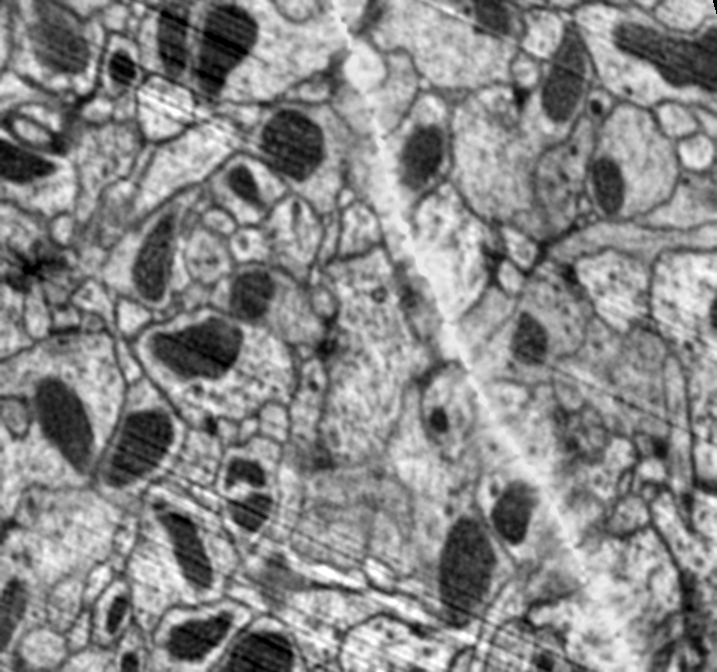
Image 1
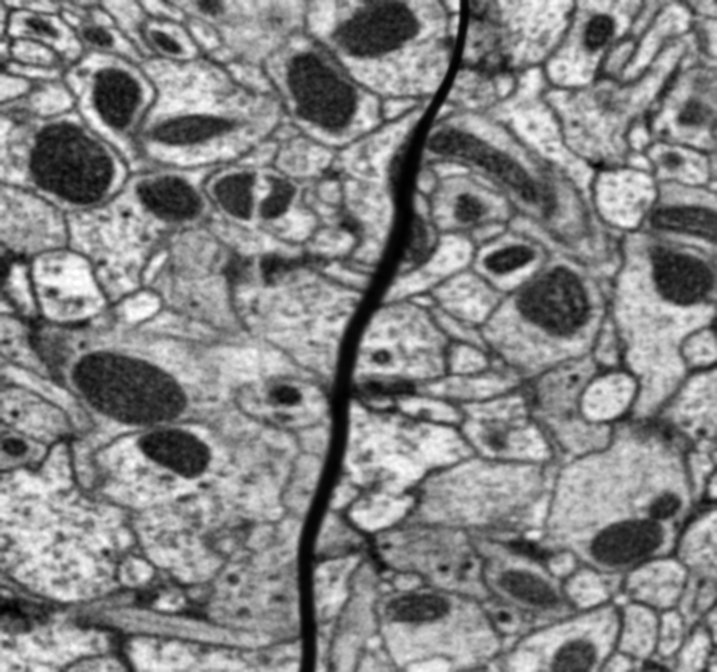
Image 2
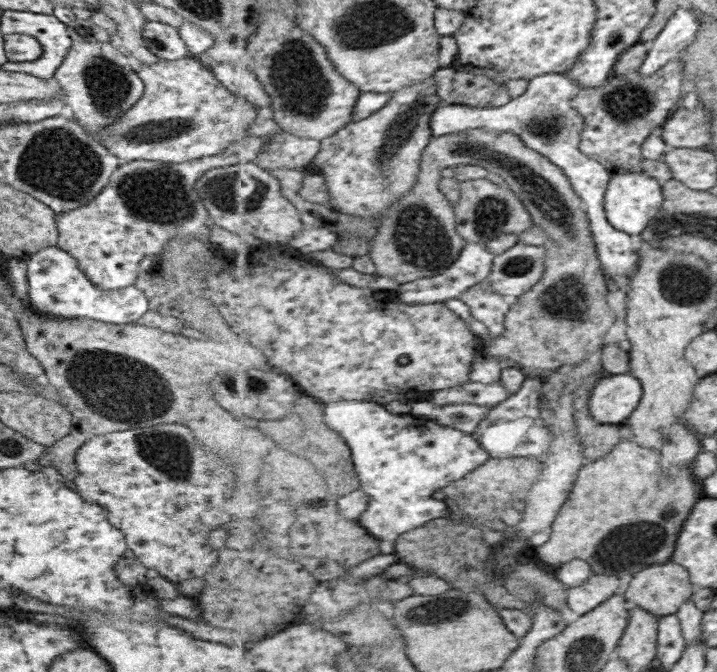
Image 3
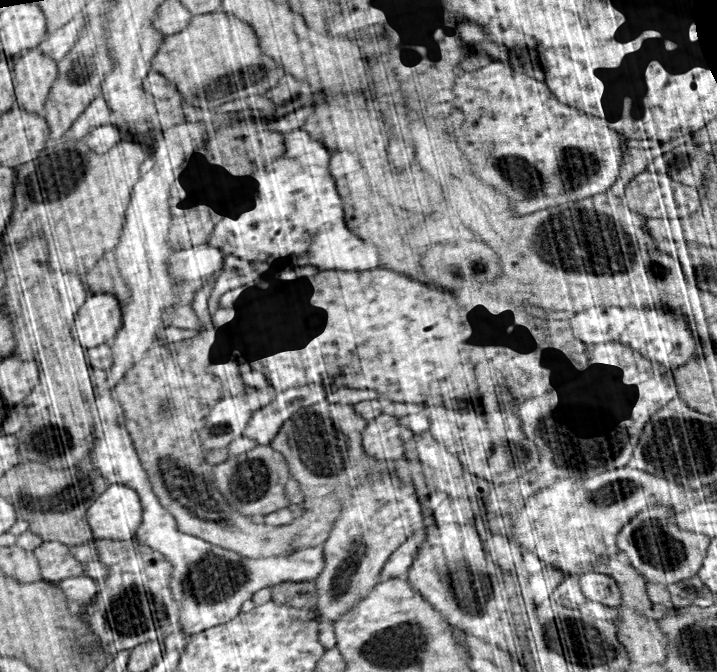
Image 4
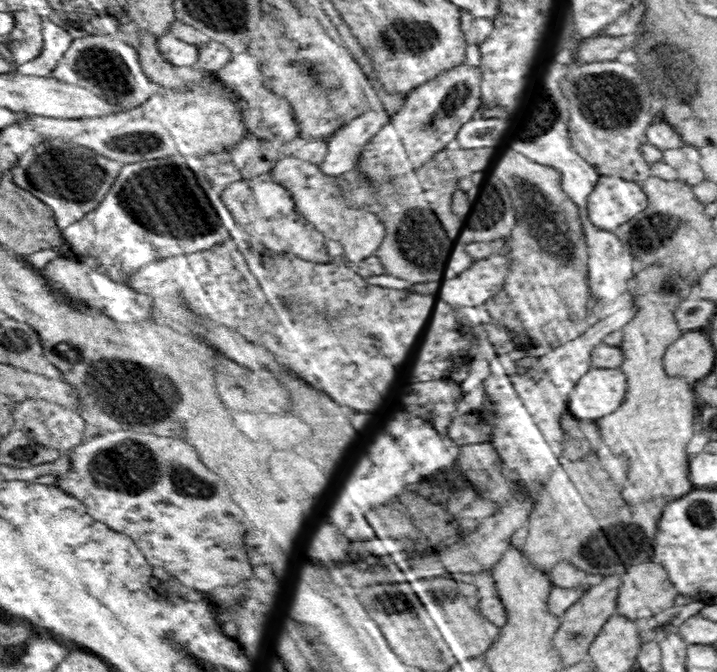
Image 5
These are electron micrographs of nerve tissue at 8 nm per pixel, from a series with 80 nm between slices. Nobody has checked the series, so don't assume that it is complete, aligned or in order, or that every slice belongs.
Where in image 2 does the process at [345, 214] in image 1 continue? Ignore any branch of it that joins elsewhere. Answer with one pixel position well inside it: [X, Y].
[467, 360]

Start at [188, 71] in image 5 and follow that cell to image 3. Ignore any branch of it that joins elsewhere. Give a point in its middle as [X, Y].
[129, 20]

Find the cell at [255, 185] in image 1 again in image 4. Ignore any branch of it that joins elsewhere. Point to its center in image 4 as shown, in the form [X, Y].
[224, 421]

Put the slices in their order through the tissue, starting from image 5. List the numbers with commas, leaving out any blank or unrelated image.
5, 4, 3, 2, 1

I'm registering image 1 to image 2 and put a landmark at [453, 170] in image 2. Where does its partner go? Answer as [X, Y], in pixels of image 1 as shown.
[179, 269]

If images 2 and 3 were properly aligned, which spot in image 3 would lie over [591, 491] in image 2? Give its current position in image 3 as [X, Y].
[600, 493]

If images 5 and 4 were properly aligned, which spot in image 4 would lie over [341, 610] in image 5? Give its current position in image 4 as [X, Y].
[302, 58]

